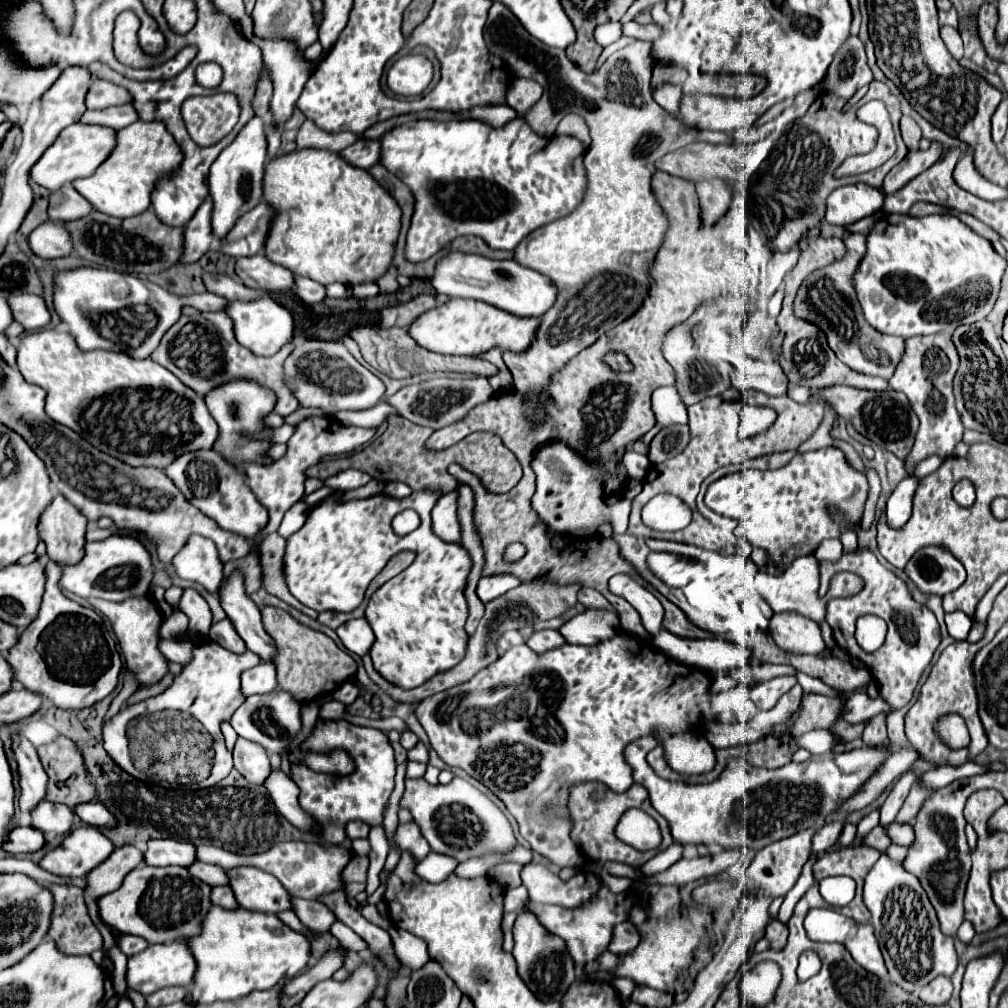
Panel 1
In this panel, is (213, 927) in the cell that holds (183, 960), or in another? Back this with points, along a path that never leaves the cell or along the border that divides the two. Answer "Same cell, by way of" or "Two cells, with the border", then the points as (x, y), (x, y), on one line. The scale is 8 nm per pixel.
Two cells, with the border (187, 941), (188, 946), (191, 948), (192, 954), (195, 956), (198, 965), (194, 983), (188, 990)

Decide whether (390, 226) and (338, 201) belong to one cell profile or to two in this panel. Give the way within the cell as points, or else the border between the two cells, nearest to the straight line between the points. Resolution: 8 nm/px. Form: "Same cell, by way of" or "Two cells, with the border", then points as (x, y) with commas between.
Same cell, by way of (366, 214), (354, 216)

